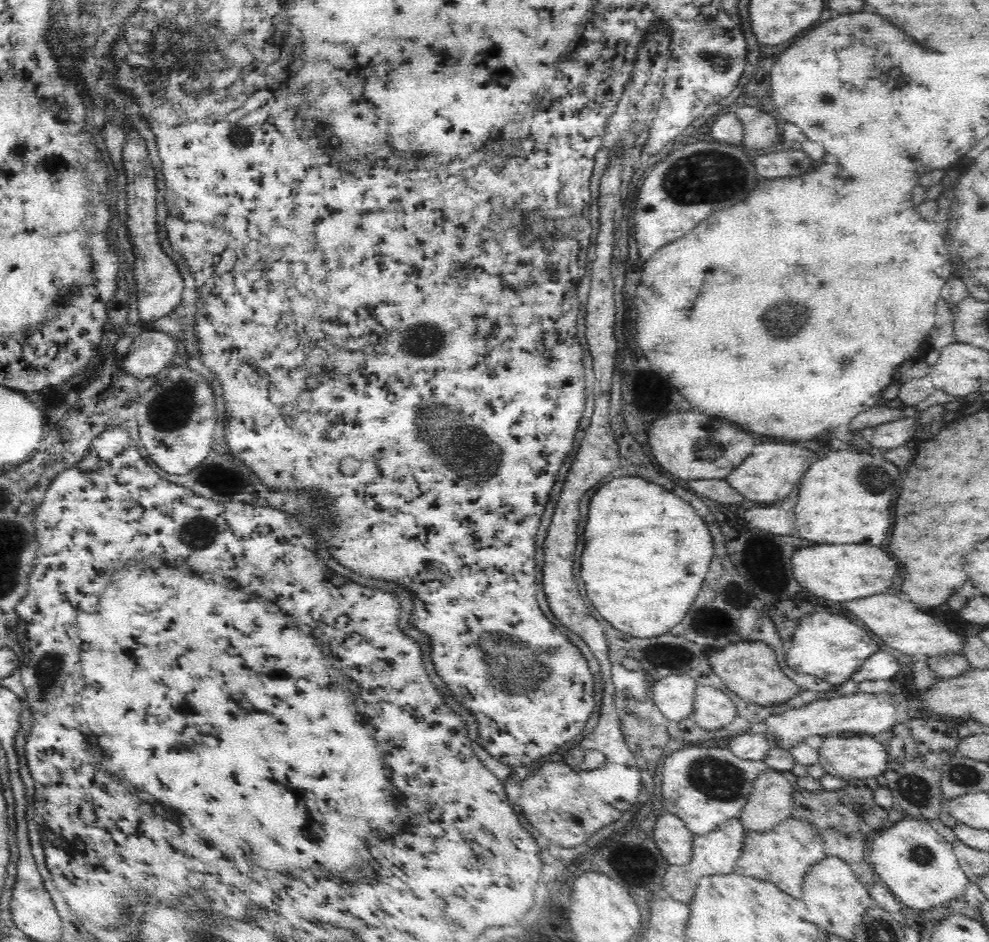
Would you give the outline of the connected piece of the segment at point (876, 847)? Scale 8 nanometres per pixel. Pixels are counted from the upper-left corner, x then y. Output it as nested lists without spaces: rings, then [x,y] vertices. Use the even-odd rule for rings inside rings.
[[[919,818],[900,819],[885,831],[880,831],[872,844],[870,856],[876,879],[888,887],[892,894],[907,907],[916,910],[930,910],[932,906],[946,904],[963,894],[968,886],[969,879],[959,866],[959,860],[954,854],[952,843],[938,834],[938,832],[925,820]]]

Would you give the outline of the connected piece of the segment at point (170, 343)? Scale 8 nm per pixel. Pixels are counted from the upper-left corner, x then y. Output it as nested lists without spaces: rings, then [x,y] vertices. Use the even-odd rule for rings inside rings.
[[[158,331],[140,332],[128,345],[128,356],[122,362],[122,370],[140,378],[154,381],[154,376],[171,365],[176,343],[170,335]]]

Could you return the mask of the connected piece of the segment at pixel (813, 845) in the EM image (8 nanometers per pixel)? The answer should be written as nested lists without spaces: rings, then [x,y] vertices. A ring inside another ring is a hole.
[[[790,817],[766,832],[746,831],[742,850],[733,870],[742,876],[768,881],[786,894],[801,899],[806,872],[824,857],[824,843],[820,835],[816,835],[816,830],[810,827],[810,823]]]

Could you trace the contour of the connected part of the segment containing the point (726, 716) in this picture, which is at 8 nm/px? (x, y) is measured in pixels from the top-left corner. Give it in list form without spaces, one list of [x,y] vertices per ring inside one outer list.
[[[697,685],[694,692],[694,708],[690,718],[706,730],[730,727],[736,718],[736,705],[719,688]]]

